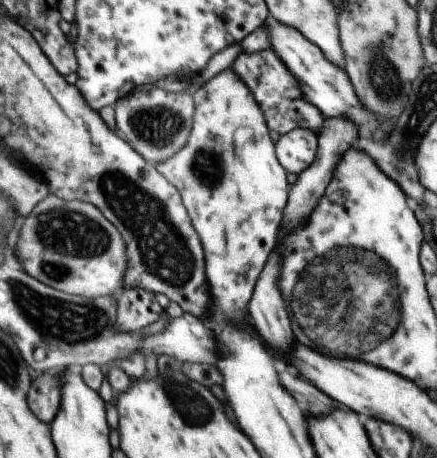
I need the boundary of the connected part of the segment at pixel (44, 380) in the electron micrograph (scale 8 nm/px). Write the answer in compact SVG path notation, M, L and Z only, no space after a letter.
M38 374L32 382L32 390L28 392L28 406L32 406L34 414L44 420L52 422L62 406L62 388L60 388L60 378L58 374Z

